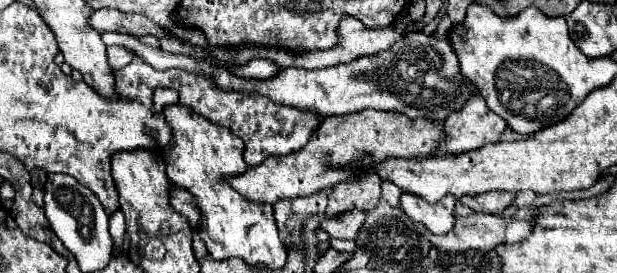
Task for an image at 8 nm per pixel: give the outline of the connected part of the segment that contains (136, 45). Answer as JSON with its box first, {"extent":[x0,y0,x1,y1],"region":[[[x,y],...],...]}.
{"extent":[101,32,467,122],"region":[[[113,32],[101,34],[103,42],[107,46],[119,44],[129,50],[133,50],[139,58],[143,58],[147,64],[151,64],[155,70],[169,70],[169,68],[181,68],[191,74],[199,74],[203,78],[209,78],[215,82],[215,86],[223,92],[237,92],[237,94],[261,94],[271,98],[277,104],[297,108],[303,112],[315,112],[319,116],[335,116],[335,114],[353,114],[367,108],[383,110],[383,112],[401,112],[409,118],[427,118],[433,122],[443,122],[449,112],[461,108],[467,100],[467,88],[461,84],[463,76],[457,64],[457,56],[451,48],[451,42],[435,40],[423,32],[411,34],[397,44],[391,46],[391,50],[385,50],[377,56],[361,56],[347,64],[337,64],[331,68],[321,70],[305,70],[305,68],[285,68],[277,72],[277,76],[267,80],[255,80],[255,78],[243,78],[237,76],[221,66],[207,64],[203,60],[195,60],[185,54],[171,54],[163,52],[161,48],[151,48],[141,44],[135,36],[121,36]]]}

